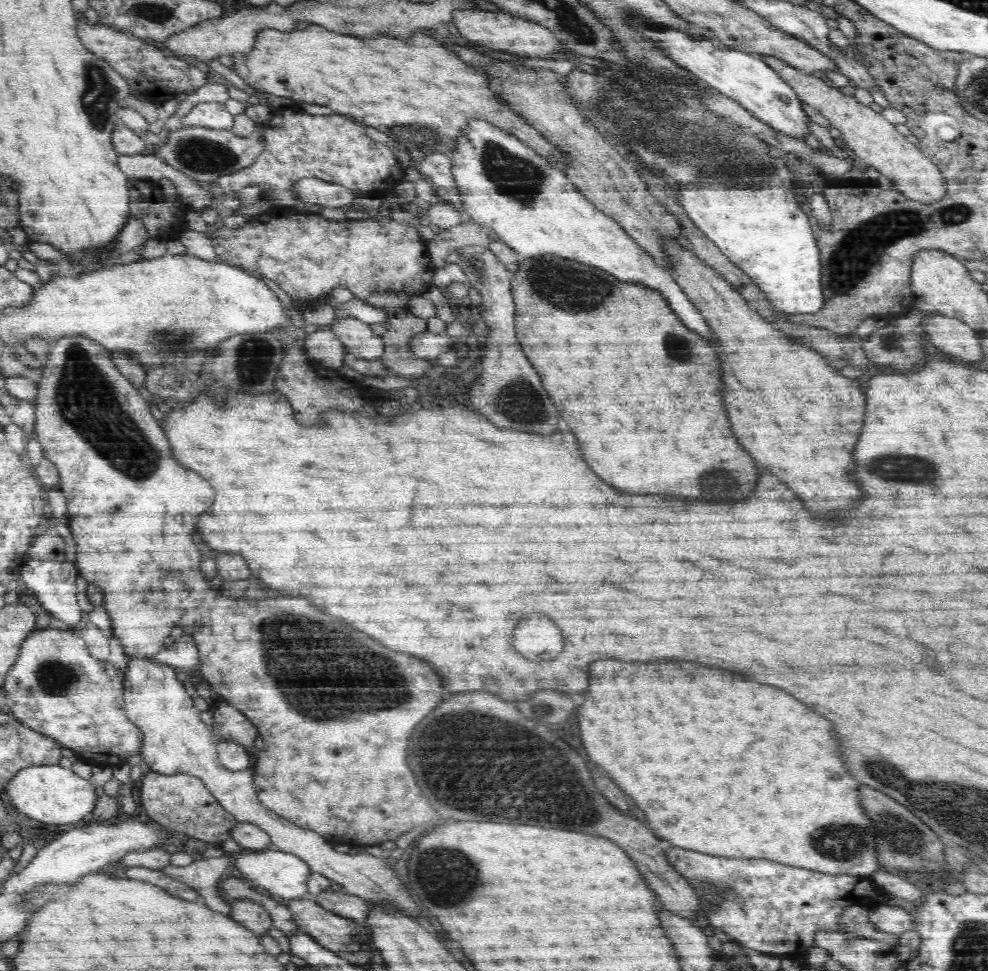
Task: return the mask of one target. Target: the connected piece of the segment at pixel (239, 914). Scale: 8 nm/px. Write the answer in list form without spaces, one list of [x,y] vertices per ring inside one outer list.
[[[251,898],[234,899],[228,916],[246,925],[246,928],[253,930],[259,936],[266,935],[266,931],[271,927],[268,911]]]

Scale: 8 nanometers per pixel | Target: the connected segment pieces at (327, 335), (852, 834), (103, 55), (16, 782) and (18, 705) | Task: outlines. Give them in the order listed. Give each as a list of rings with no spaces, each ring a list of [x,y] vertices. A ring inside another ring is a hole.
[[[328,328],[314,332],[304,337],[306,351],[310,357],[322,362],[322,365],[330,369],[339,370],[346,362],[349,350]]]
[[[594,660],[588,666],[588,678],[590,686],[584,692],[584,700],[576,716],[584,750],[588,752],[590,760],[600,764],[600,768],[636,802],[636,806],[644,812],[648,828],[664,843],[708,855],[758,857],[801,865],[802,868],[813,868],[824,873],[850,874],[858,878],[865,878],[878,871],[878,865],[874,864],[874,852],[870,852],[870,844],[874,844],[874,832],[870,832],[866,816],[862,816],[862,810],[858,808],[858,804],[854,804],[854,788],[858,786],[858,782],[846,772],[846,768],[842,768],[842,760],[838,760],[838,752],[834,752],[834,744],[830,744],[830,728],[826,728],[826,720],[814,716],[814,712],[798,704],[798,700],[794,700],[790,694],[768,684],[742,680],[730,670],[710,668],[692,660]]]
[[[85,11],[75,12],[76,34],[80,42],[96,56],[106,61],[122,78],[126,79],[127,94],[133,95],[133,100],[148,100],[156,106],[160,106],[166,101],[180,98],[180,96],[192,96],[196,90],[206,86],[210,82],[208,75],[200,67],[190,64],[186,57],[180,57],[173,54],[170,50],[158,48],[154,45],[156,40],[149,40],[149,37],[138,36],[136,32],[128,28],[118,28],[117,25],[104,24],[103,22],[94,21],[93,24],[88,22],[88,16]]]
[[[32,764],[23,768],[6,783],[5,790],[11,798],[12,805],[20,813],[61,829],[80,823],[86,816],[92,814],[101,793],[90,778],[86,780],[72,769],[59,764]]]
[[[77,630],[54,632],[54,644],[58,652],[74,658],[82,658],[82,666],[92,668],[36,668],[36,631],[21,646],[21,655],[6,675],[2,686],[5,691],[3,705],[24,725],[45,736],[57,739],[62,747],[72,750],[78,758],[90,765],[114,766],[125,763],[129,755],[138,753],[139,730],[128,720],[125,709],[125,673],[109,661],[98,660],[89,653]]]

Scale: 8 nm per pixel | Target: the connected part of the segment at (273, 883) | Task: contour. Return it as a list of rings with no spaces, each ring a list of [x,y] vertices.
[[[273,850],[259,853],[242,851],[237,855],[234,864],[245,880],[267,894],[281,896],[289,901],[307,896],[307,883],[311,870],[301,858],[292,854]]]

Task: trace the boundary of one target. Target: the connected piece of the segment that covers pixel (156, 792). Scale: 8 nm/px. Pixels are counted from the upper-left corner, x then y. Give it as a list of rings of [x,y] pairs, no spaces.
[[[150,771],[142,774],[137,784],[140,790],[141,806],[148,817],[160,825],[168,825],[178,833],[193,836],[205,845],[219,846],[228,841],[237,821],[216,801],[204,783],[186,773],[162,774]]]

